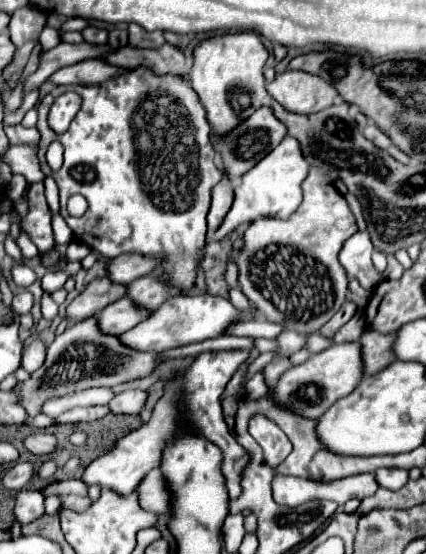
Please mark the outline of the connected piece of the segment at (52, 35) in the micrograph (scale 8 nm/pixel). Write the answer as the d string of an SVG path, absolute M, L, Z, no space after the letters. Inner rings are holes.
M46 25L40 34L39 42L41 44L41 52L54 48L60 42L58 31Z

